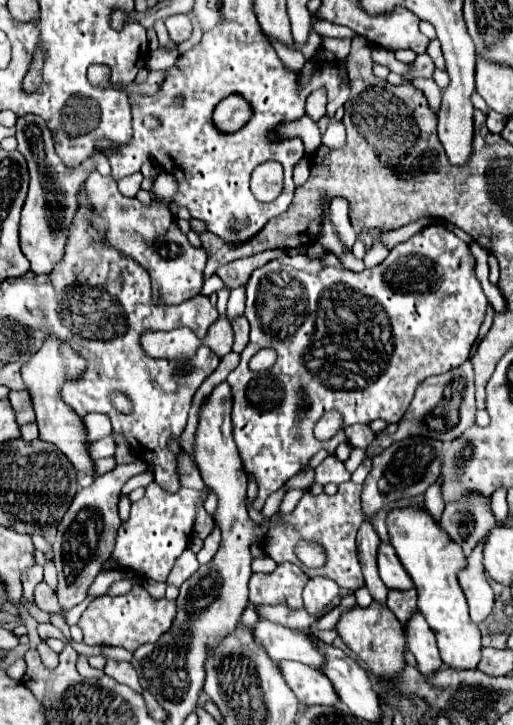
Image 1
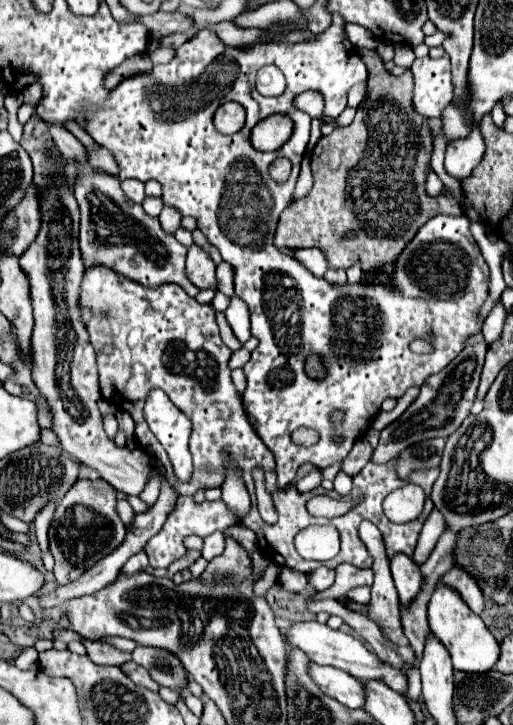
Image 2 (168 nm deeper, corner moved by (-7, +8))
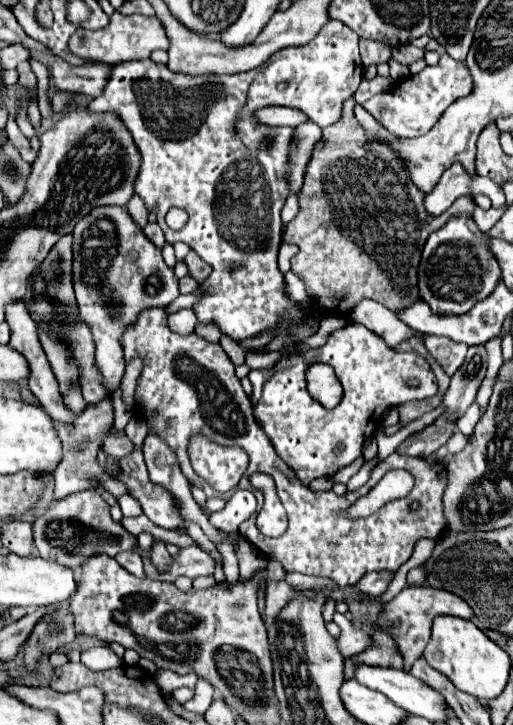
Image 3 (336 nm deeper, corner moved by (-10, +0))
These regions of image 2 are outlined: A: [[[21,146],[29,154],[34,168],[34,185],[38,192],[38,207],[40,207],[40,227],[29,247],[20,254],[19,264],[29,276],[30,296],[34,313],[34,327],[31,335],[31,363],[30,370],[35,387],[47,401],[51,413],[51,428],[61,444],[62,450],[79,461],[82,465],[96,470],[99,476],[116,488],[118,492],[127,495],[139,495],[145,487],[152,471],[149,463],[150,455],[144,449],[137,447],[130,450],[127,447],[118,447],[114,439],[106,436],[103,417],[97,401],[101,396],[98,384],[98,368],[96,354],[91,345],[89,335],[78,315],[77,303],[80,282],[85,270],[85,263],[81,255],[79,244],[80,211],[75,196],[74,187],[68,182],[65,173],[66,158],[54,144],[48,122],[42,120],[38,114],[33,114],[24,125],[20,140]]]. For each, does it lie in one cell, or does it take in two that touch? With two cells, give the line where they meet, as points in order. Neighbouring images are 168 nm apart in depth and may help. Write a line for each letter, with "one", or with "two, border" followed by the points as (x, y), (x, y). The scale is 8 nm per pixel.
A: one

